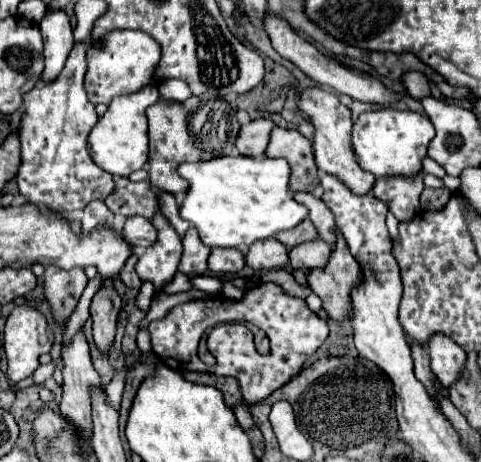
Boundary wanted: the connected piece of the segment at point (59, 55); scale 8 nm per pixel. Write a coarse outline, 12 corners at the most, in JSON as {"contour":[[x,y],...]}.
{"contour":[[63,11],[39,23],[45,41],[43,83],[61,73],[73,49],[73,31]]}

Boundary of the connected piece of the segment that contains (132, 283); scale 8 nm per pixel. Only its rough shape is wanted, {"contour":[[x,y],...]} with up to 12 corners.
{"contour":[[137,255],[125,263],[119,273],[127,287],[139,289],[141,279],[135,273]]}

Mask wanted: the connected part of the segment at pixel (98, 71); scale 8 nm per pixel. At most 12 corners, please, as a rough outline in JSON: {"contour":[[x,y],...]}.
{"contour":[[143,31],[91,37],[85,89],[109,105],[153,83],[161,49]]}

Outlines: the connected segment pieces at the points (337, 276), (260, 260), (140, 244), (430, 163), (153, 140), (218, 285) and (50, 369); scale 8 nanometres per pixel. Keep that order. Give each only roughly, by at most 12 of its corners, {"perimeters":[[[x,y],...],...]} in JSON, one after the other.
{"perimeters":[[[341,235],[311,291],[333,321],[351,319],[351,289],[363,271]],[[279,241],[253,243],[245,259],[255,271],[289,265]],[[129,217],[123,237],[139,251],[157,241],[145,217]],[[429,156],[423,159],[423,171],[439,179],[445,170]],[[199,97],[147,109],[149,185],[183,195],[177,165],[233,155],[237,107]],[[217,275],[191,277],[195,289],[211,297],[223,293],[223,283]],[[55,363],[40,365],[33,373],[36,384],[52,377]]]}

